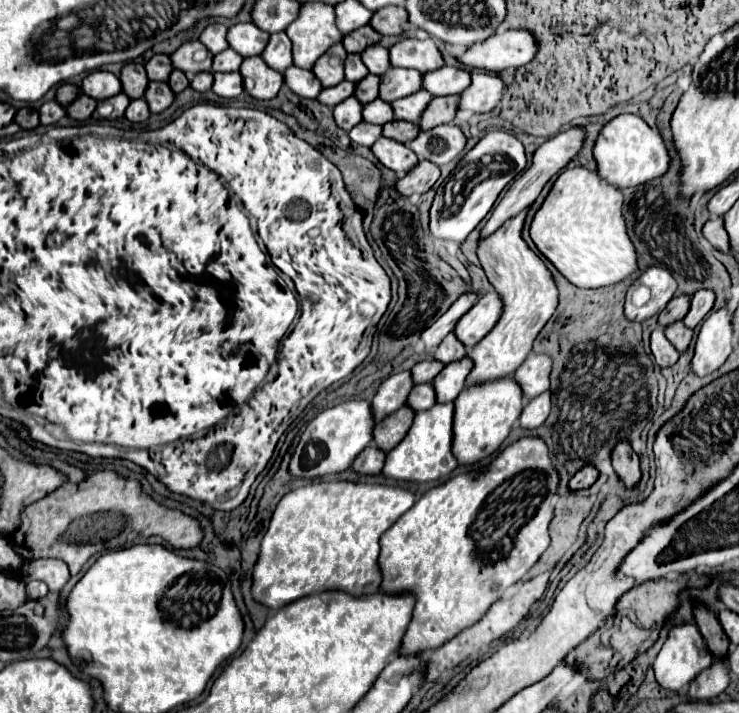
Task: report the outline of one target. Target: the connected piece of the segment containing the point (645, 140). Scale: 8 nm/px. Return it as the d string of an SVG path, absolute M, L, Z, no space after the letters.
M618 115L616 119L612 119L602 129L602 133L596 141L594 159L598 163L600 177L620 189L638 187L656 177L662 177L668 171L670 161L672 161L668 155L664 137L658 133L658 129L652 129L638 115Z

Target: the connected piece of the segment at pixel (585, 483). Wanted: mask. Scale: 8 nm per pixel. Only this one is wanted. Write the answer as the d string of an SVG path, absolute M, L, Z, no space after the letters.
M586 465L584 469L580 469L580 473L576 473L572 479L570 479L570 489L588 489L594 481L598 479L598 471L596 471L596 467L592 467L592 465Z

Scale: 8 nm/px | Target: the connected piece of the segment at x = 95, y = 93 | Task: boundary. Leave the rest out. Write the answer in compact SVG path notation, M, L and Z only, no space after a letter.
M92 71L82 81L82 93L94 97L96 101L108 99L120 91L120 79L110 71Z

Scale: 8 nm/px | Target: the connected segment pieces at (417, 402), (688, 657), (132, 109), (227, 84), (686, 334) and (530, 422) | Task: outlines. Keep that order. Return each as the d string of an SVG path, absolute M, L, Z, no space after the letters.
M424 383L424 385L414 385L410 397L408 397L408 405L414 411L424 411L430 409L432 405L436 405L436 391L432 383Z
M680 625L680 627L674 627L666 639L666 643L662 645L656 661L654 661L654 673L656 673L656 681L664 687L664 689L670 689L670 691L678 691L682 689L684 685L692 683L692 677L698 677L700 671L708 669L708 665L712 665L714 657L710 655L700 631L696 625Z
M134 99L130 101L128 109L126 109L126 119L132 121L132 123L142 123L150 117L150 109L148 109L148 103L144 99Z
M214 73L212 91L220 97L226 97L226 99L238 97L244 91L240 73Z
M676 321L676 323L672 323L672 325L668 325L666 329L664 329L664 333L666 333L666 339L682 353L682 351L686 351L688 349L688 345L690 345L690 341L692 341L692 329L688 329L682 321Z
M544 391L540 397L534 397L532 401L526 403L522 415L520 415L520 425L526 429L536 429L540 427L552 409L552 393Z

